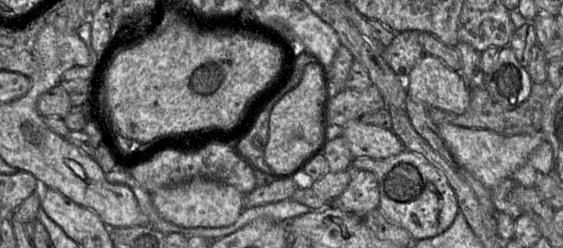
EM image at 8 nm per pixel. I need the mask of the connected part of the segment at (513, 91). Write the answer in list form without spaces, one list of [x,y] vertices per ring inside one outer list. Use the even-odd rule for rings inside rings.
[[[507,46],[499,49],[492,70],[484,75],[483,87],[500,105],[515,108],[530,96],[532,85],[528,71]]]

